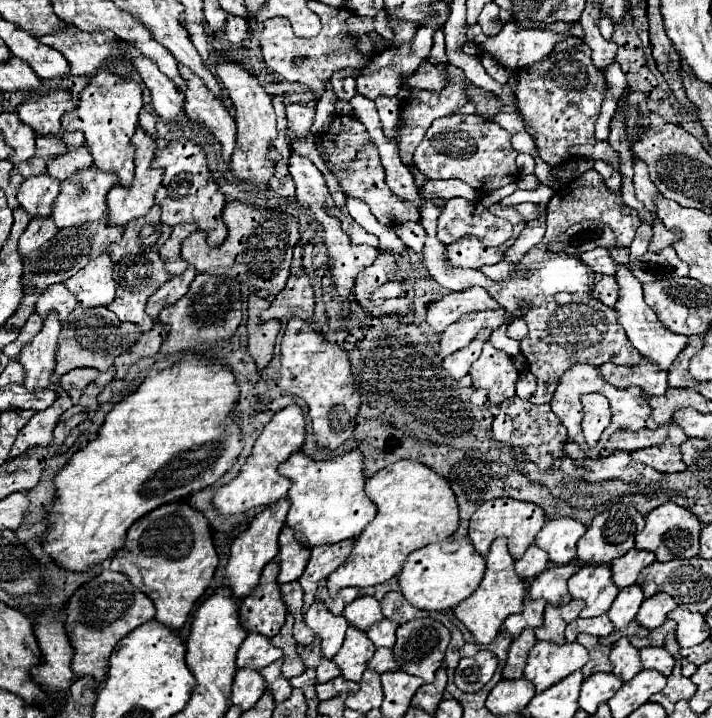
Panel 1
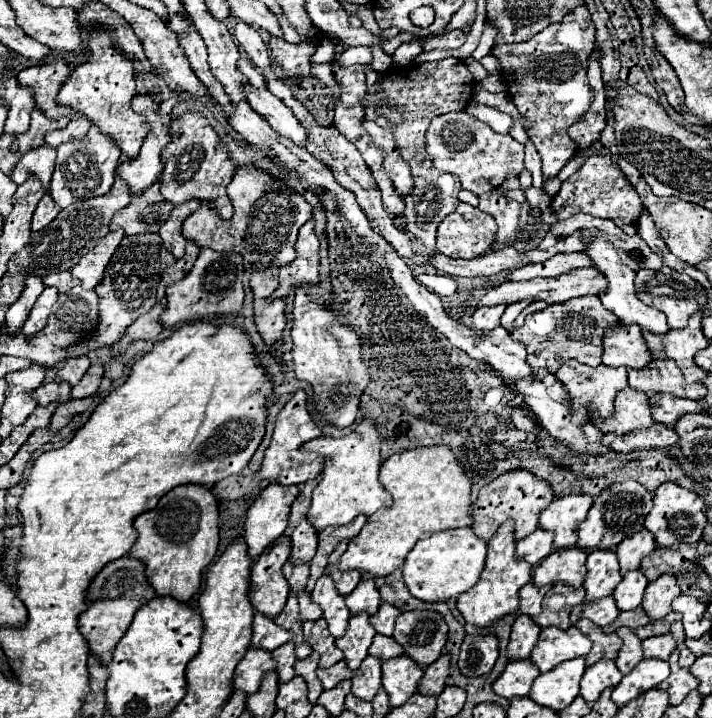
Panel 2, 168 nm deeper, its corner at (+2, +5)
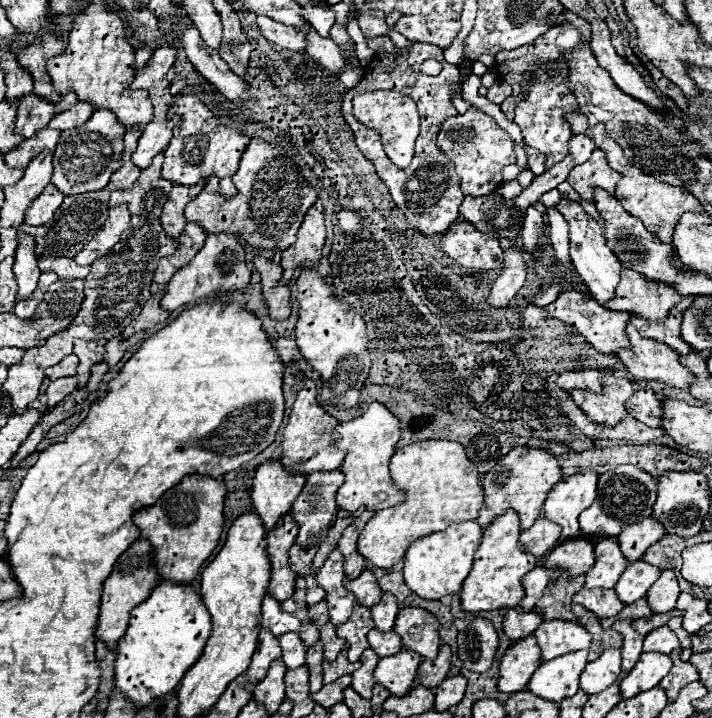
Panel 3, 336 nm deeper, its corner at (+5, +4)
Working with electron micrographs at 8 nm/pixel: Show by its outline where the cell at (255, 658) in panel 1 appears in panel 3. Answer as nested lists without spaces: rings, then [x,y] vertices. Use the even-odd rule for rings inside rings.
[[[270,594],[264,596],[262,602],[262,628],[268,628],[274,636],[282,636],[286,632],[294,632],[300,628],[300,620],[282,610],[280,602]]]

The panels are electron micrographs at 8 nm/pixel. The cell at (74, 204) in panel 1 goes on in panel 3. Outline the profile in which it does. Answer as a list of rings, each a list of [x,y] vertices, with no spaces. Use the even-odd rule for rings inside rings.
[[[96,108],[84,126],[64,130],[54,150],[52,184],[66,196],[102,190],[110,182],[110,176],[122,166],[124,132],[126,130],[120,126],[120,122],[116,122],[116,116],[104,108]]]

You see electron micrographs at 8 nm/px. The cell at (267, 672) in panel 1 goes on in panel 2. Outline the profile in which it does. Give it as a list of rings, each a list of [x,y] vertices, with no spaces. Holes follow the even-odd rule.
[[[289,641],[287,645],[281,645],[279,649],[275,649],[273,653],[273,659],[277,661],[277,677],[279,677],[279,683],[287,683],[295,677],[295,671],[293,671],[293,663],[297,661],[295,659],[295,647],[293,643]]]

